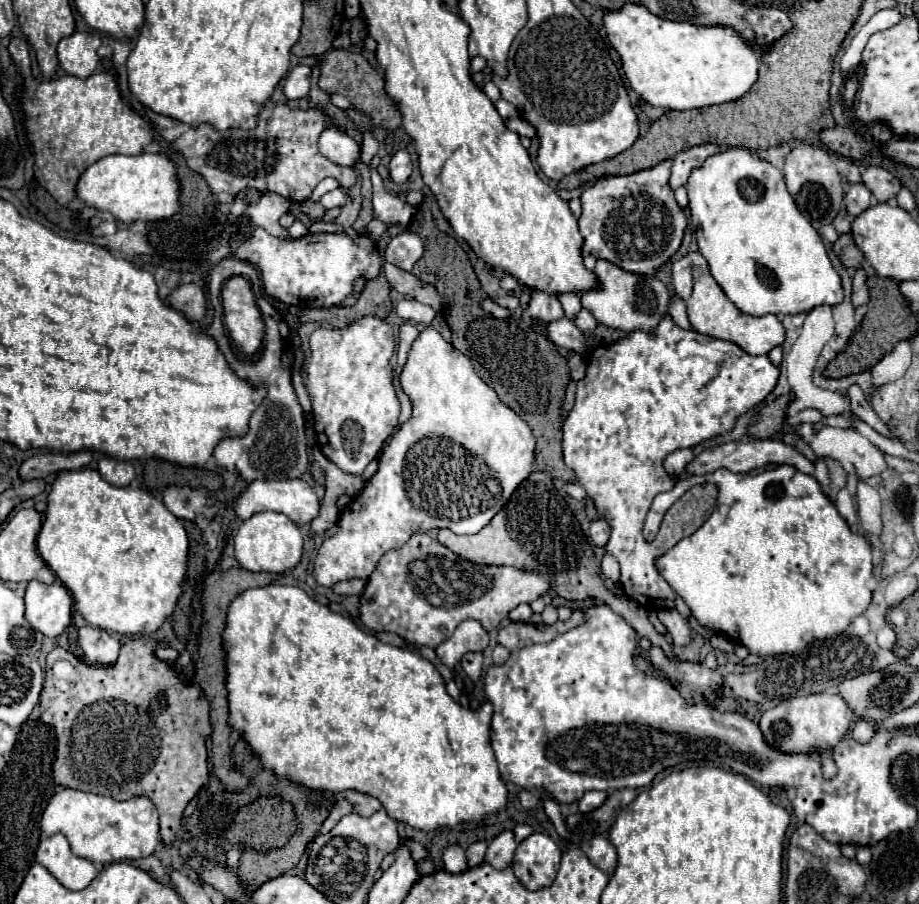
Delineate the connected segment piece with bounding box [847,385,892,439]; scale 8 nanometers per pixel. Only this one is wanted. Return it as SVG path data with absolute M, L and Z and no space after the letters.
M857 385L851 387L851 389L847 391L847 397L849 397L849 401L851 401L851 411L853 411L855 417L866 422L883 436L892 439L892 433L887 425L882 422L872 408L869 408L871 405L867 401L860 387L857 387Z

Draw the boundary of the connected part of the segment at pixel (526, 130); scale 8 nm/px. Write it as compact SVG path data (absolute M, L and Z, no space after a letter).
M519 117L507 119L505 125L507 125L509 131L513 131L513 133L517 133L517 135L521 135L521 137L529 137L529 139L535 137L535 129L533 129L527 121L523 121L523 119L519 119Z

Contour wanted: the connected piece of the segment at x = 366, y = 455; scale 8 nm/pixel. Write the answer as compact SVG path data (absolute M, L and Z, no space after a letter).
M363 317L341 329L315 329L309 337L309 359L307 359L307 379L303 381L307 395L311 399L311 417L315 421L315 433L323 455L333 461L341 471L363 475L365 467L379 455L383 443L397 431L401 405L395 395L391 377L393 369L389 365L395 353L397 341L395 331L389 323L379 317Z

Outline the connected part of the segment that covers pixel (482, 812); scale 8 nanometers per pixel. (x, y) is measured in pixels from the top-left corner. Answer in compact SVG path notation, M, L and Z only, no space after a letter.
M265 585L257 589L247 589L241 593L229 607L227 613L227 629L223 635L223 645L227 651L227 699L229 699L229 725L233 731L243 733L253 751L261 757L263 767L273 769L275 775L287 777L295 783L301 783L309 789L329 789L333 793L341 793L347 789L355 789L377 797L387 809L389 817L411 825L413 829L433 831L439 827L453 827L469 821L483 821L489 815L497 815L507 805L507 787L499 775L495 755L491 751L491 719L493 706L488 701L479 709L461 707L447 691L441 673L419 653L411 649L387 645L379 641L373 633L359 629L351 619L333 613L329 607L313 601L305 591L291 585Z

